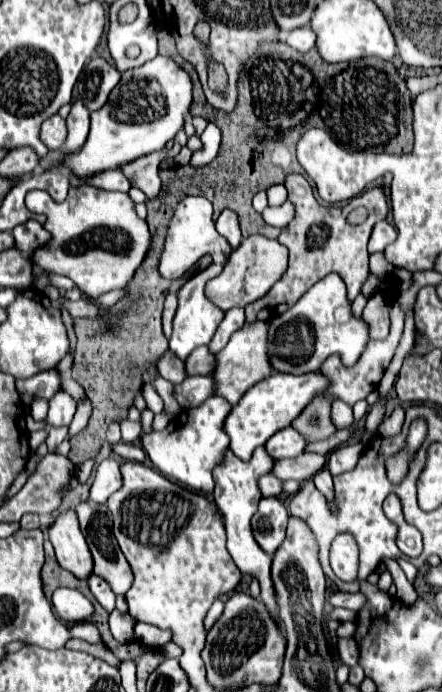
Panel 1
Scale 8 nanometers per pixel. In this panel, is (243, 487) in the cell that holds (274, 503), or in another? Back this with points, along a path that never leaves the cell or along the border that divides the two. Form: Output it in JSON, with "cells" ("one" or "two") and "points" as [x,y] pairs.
{"cells":"two","points":[[263,497],[260,500],[256,513],[252,516],[251,527],[255,543],[258,543],[258,546],[271,557]]}

